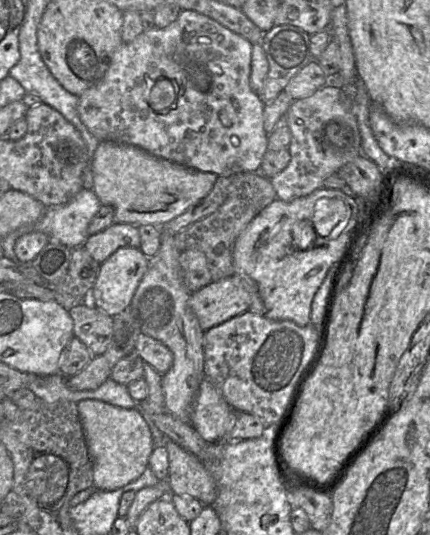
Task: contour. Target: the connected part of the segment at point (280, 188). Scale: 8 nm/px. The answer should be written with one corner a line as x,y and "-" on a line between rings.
326,84
311,96
292,101
286,120
291,131
291,159
283,171
269,178
279,200
290,202
322,188
327,177
363,154
357,118
350,109
350,99
339,88

